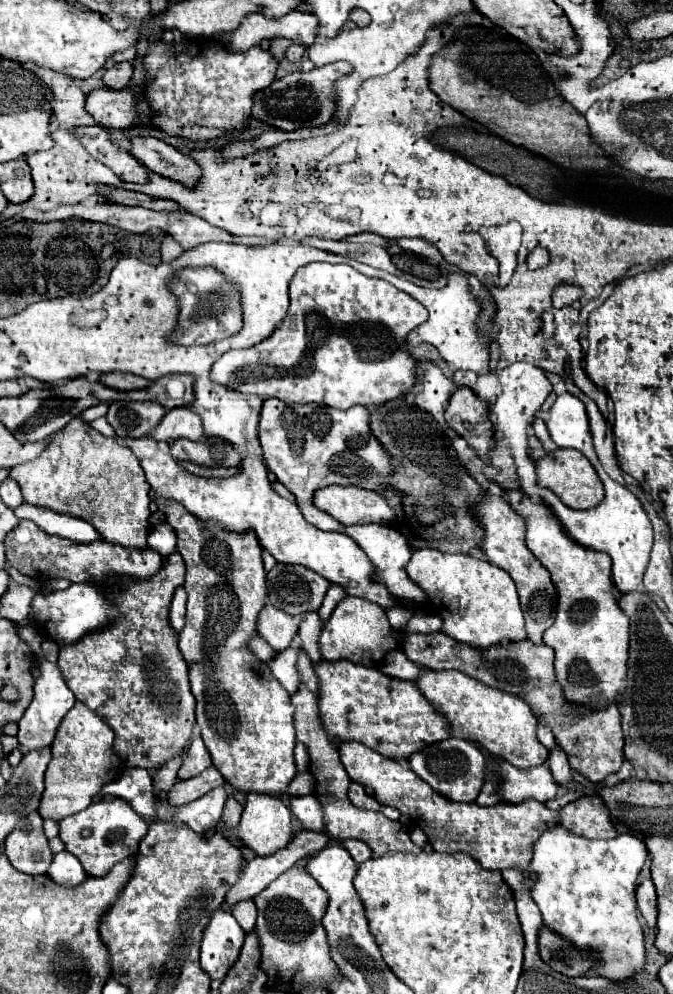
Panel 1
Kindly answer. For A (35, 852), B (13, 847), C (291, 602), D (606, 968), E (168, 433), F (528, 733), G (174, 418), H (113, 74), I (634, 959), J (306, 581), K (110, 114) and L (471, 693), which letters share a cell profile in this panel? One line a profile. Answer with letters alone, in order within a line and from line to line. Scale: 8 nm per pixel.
A B
C J
D I
E G
F L
H
K

